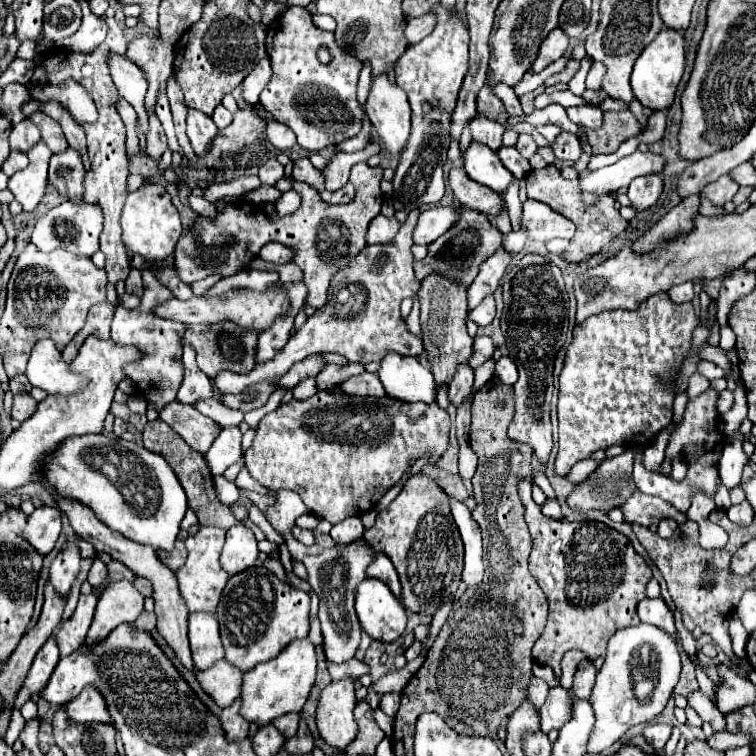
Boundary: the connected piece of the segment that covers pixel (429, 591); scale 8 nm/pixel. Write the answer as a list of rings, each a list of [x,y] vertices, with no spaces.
[[[420,473],[410,477],[404,483],[400,495],[390,503],[390,507],[386,511],[378,513],[376,525],[364,533],[364,541],[368,545],[374,545],[374,549],[386,553],[390,557],[390,561],[394,563],[394,567],[398,569],[400,585],[402,585],[402,603],[406,609],[432,617],[444,603],[454,599],[458,585],[460,585],[460,577],[462,577],[464,545],[462,545],[462,539],[458,533],[458,527],[454,525],[452,513],[448,509],[448,497],[432,479],[422,477]]]

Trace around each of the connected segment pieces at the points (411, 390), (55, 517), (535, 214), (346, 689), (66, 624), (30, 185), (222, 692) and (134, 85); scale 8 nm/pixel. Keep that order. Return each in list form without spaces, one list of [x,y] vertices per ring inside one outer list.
[[[388,353],[380,361],[378,377],[386,391],[396,391],[396,395],[390,393],[390,397],[396,397],[400,401],[434,401],[434,377],[428,367],[420,365],[414,357],[404,357],[398,353]]]
[[[38,507],[28,517],[22,537],[30,545],[34,545],[34,549],[38,549],[40,555],[48,555],[54,549],[60,531],[62,531],[60,511],[54,507]]]
[[[526,199],[522,203],[522,221],[520,227],[528,231],[530,239],[548,241],[548,239],[572,239],[574,237],[574,223],[544,203],[534,199]]]
[[[350,677],[340,679],[340,681],[332,681],[320,695],[318,701],[318,709],[316,709],[316,725],[318,725],[318,733],[320,737],[334,749],[344,751],[356,737],[356,721],[354,721],[354,711],[356,707],[356,697],[354,697],[354,681]]]
[[[80,595],[78,607],[72,613],[70,619],[62,621],[62,631],[54,631],[58,649],[60,649],[60,657],[68,657],[70,653],[74,653],[78,647],[82,647],[88,627],[92,623],[94,617],[94,607],[96,607],[98,597],[96,595]]]
[[[40,141],[38,145],[34,145],[34,149],[28,151],[30,165],[14,173],[8,181],[8,189],[24,211],[34,211],[46,193],[50,155],[52,151],[46,147],[44,141]]]
[[[218,661],[214,667],[196,675],[200,687],[214,699],[214,703],[224,709],[234,703],[240,695],[242,671],[238,671],[228,661]]]
[[[108,51],[108,53],[110,53],[108,57],[110,77],[118,87],[118,93],[134,107],[138,116],[138,127],[146,136],[148,131],[148,116],[144,109],[144,95],[148,89],[146,75],[132,61],[126,61],[124,55],[118,55],[114,51]]]

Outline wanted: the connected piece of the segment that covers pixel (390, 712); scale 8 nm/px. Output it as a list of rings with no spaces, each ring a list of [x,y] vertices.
[[[396,693],[382,695],[382,699],[380,699],[380,709],[382,709],[388,717],[394,717],[394,715],[396,715],[398,705],[400,705],[400,697],[398,697]]]

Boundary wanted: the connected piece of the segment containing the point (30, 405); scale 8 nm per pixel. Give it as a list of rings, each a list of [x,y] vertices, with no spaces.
[[[18,393],[14,395],[14,407],[12,407],[12,419],[16,421],[26,421],[30,419],[30,415],[34,415],[36,409],[36,401],[30,397],[30,393]]]

